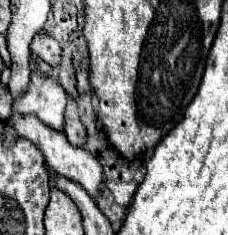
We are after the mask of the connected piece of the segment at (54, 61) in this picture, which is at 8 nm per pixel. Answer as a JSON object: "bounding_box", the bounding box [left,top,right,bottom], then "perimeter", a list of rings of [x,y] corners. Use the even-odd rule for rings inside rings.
{"bounding_box":[31,32,61,66],"perimeter":[[[45,32],[35,34],[35,38],[31,42],[31,52],[35,56],[39,56],[41,60],[45,60],[49,66],[59,66],[59,62],[61,62],[61,46],[59,46],[59,42],[53,36],[45,34]]]}

